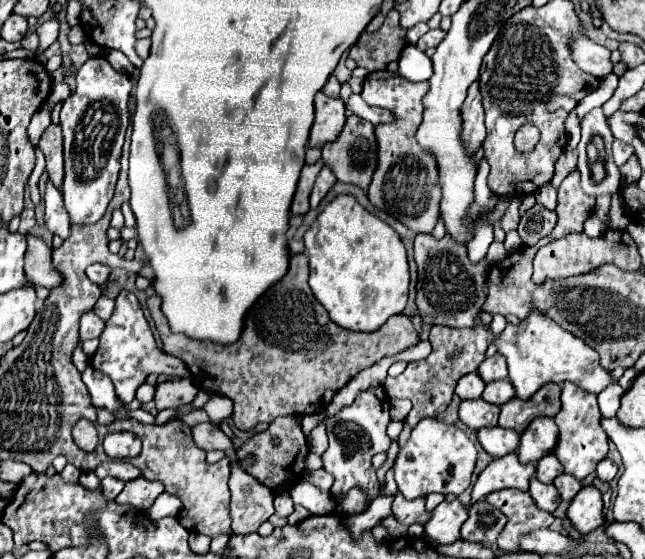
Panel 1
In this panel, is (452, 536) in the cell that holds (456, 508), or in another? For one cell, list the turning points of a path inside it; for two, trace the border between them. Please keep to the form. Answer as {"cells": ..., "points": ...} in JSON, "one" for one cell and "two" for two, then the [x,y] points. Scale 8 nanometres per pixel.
{"cells":"one","points":[[461,517]]}

